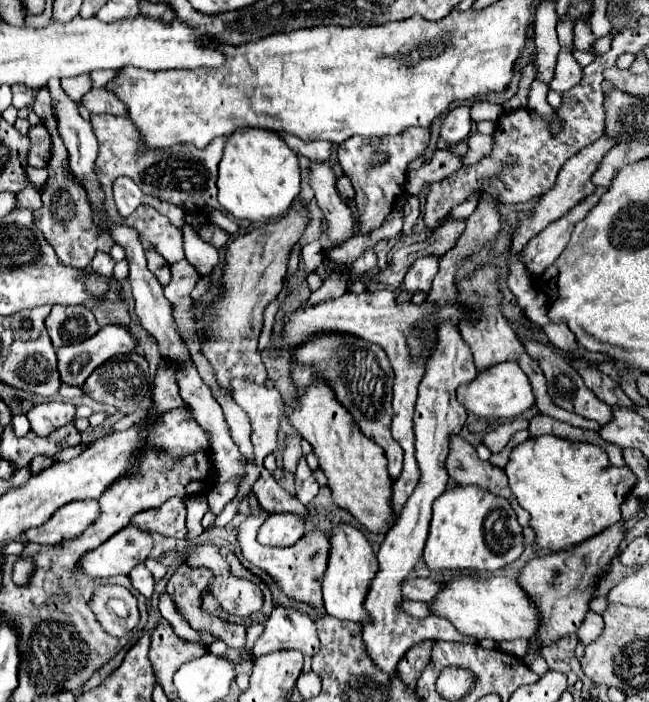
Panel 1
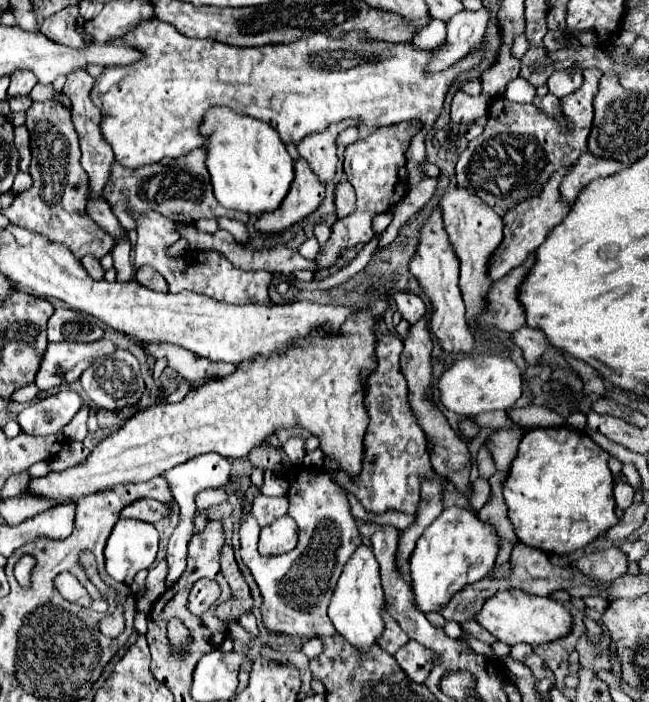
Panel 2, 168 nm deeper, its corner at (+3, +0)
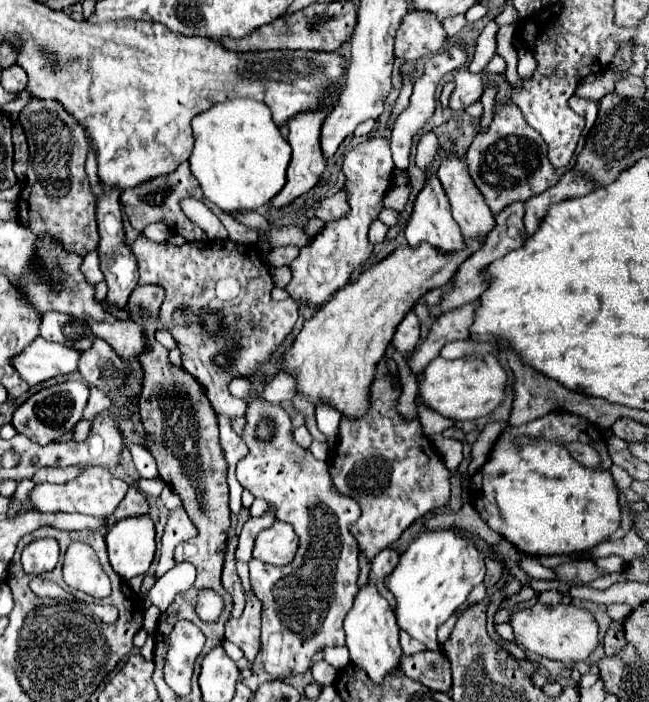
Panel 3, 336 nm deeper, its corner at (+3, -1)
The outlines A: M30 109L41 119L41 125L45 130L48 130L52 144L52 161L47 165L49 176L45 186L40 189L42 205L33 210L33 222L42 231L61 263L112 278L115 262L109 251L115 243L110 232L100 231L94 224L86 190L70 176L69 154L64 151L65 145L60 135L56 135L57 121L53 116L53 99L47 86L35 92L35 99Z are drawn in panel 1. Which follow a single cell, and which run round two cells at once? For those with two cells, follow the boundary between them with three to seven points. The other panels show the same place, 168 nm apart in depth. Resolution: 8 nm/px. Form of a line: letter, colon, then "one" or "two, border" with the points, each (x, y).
A: two, border (108, 253), (98, 251), (90, 259), (88, 270)

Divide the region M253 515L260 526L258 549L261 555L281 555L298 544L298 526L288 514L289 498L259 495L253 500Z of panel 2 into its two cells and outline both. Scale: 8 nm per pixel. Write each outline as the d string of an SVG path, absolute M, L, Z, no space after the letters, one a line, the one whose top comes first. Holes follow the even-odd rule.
M259 495L253 500L252 510L260 528L263 528L288 514L289 498L286 495L283 497Z
M289 514L275 519L273 523L260 528L258 549L261 555L281 555L295 549L298 544L298 526Z

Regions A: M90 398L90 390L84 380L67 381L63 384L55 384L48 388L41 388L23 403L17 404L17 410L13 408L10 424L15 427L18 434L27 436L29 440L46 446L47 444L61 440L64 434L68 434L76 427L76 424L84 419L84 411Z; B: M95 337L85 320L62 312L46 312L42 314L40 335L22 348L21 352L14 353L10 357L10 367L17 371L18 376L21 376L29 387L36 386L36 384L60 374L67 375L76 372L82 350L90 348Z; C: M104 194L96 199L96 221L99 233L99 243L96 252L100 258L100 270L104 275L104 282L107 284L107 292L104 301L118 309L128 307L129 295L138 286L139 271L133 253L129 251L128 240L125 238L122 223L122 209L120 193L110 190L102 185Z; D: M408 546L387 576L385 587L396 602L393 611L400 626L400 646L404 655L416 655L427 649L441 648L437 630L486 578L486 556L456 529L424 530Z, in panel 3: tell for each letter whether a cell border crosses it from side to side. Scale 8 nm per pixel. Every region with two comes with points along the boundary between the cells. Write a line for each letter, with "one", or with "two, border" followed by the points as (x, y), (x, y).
A: one
B: two, border (40, 336), (66, 344), (80, 352)
C: one
D: two, border (400, 631), (406, 631), (427, 648)

